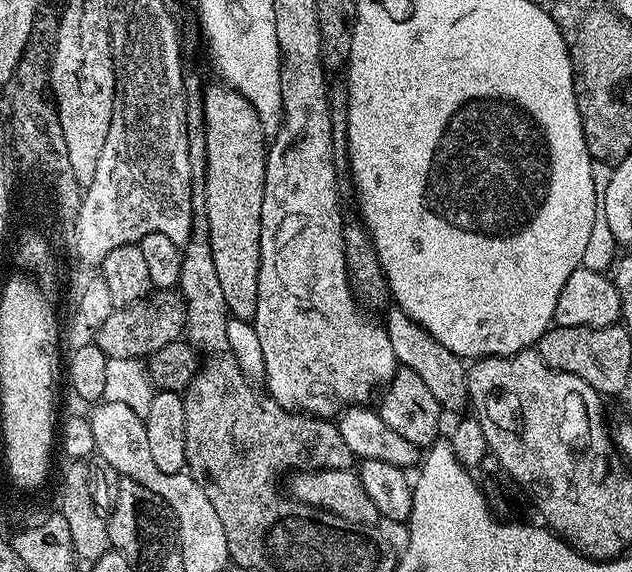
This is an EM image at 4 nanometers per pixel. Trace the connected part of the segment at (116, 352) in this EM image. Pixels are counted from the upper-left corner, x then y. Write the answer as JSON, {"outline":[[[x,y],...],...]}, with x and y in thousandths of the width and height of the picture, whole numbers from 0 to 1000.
{"outline":[[[244,507],[225,524],[182,537],[171,549],[171,556],[165,556],[165,563],[153,568],[152,600],[158,605],[158,612],[165,612],[165,619],[174,626],[209,626],[210,629],[229,631],[255,607],[283,593],[293,582],[293,568],[294,540],[283,512],[275,507]]]}

